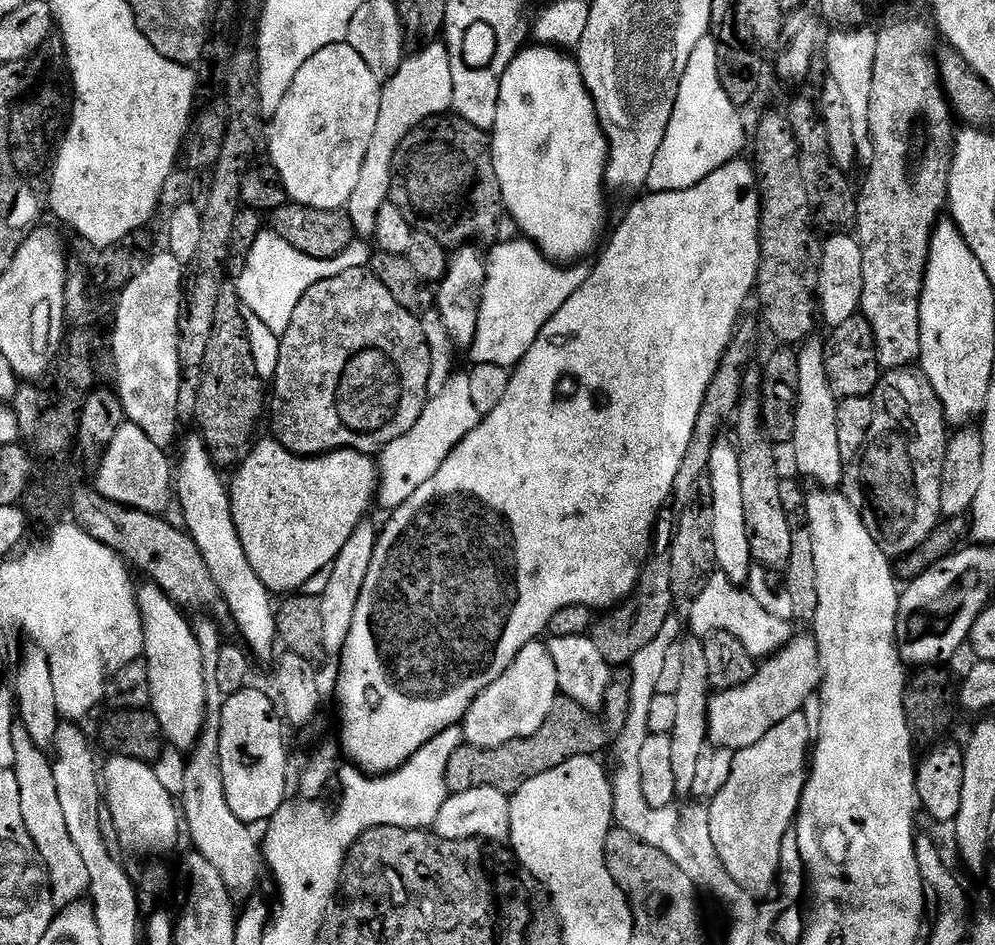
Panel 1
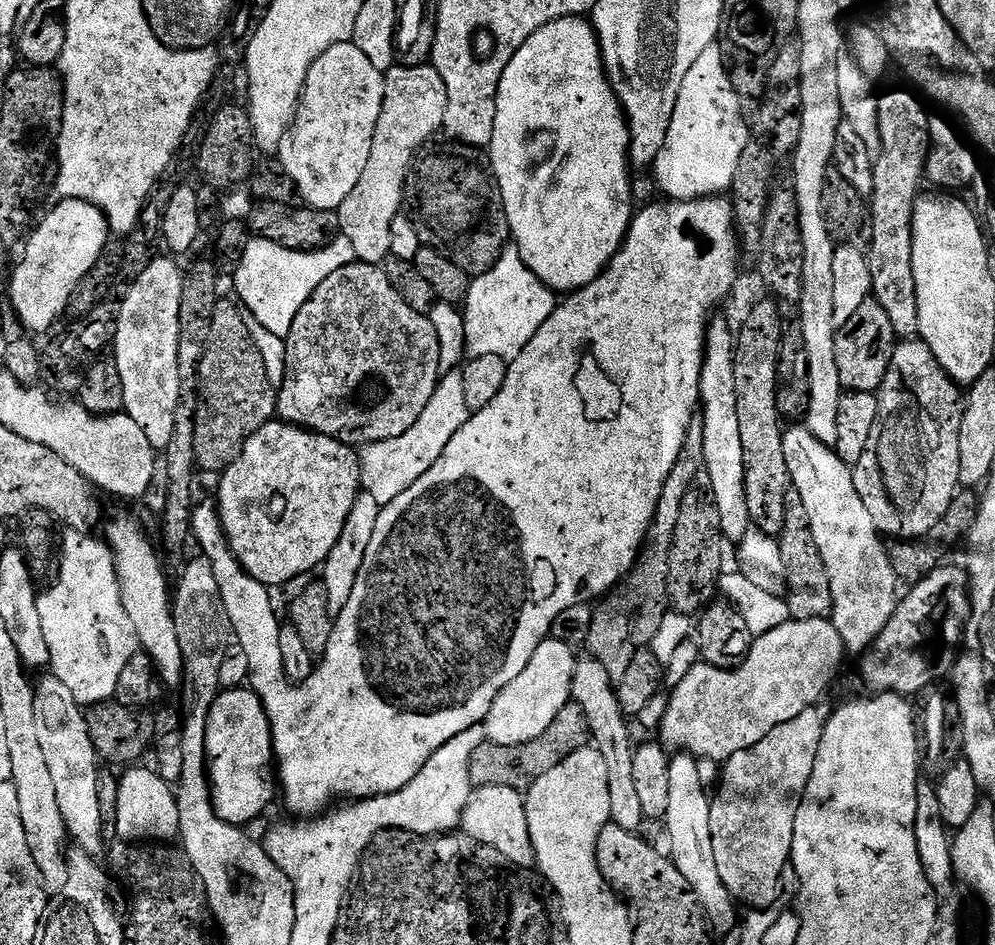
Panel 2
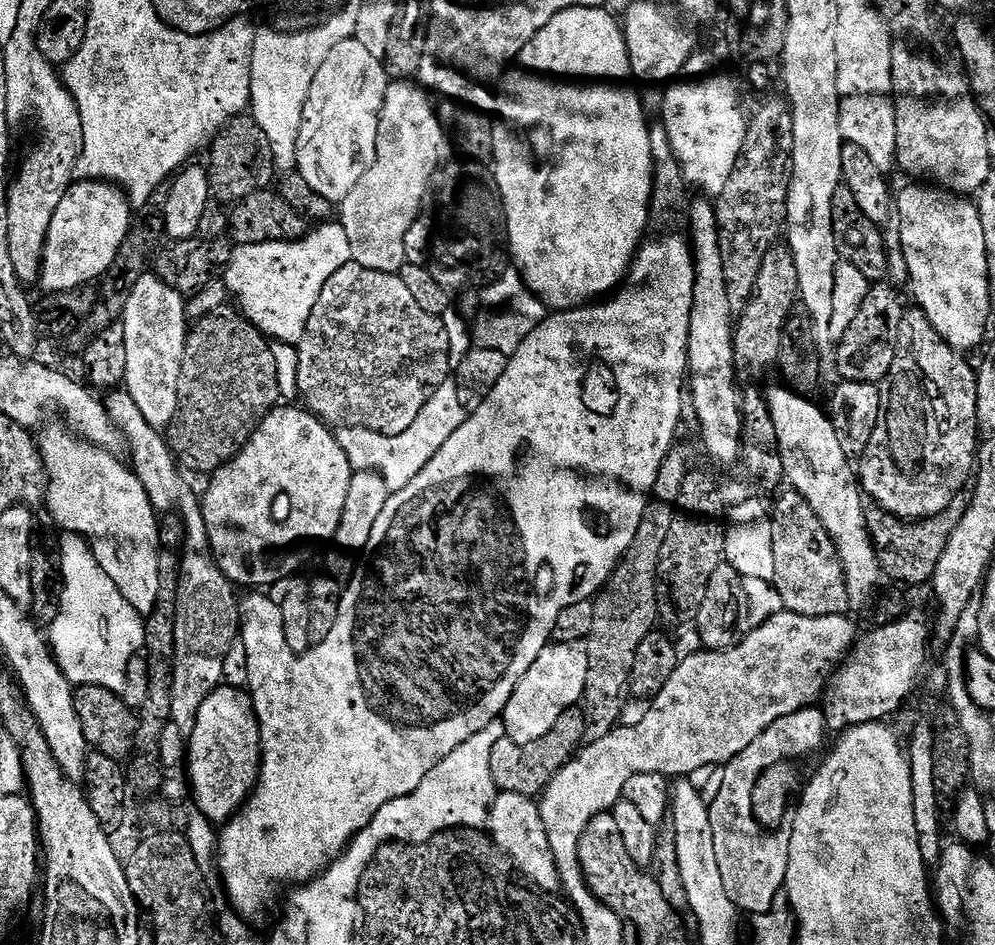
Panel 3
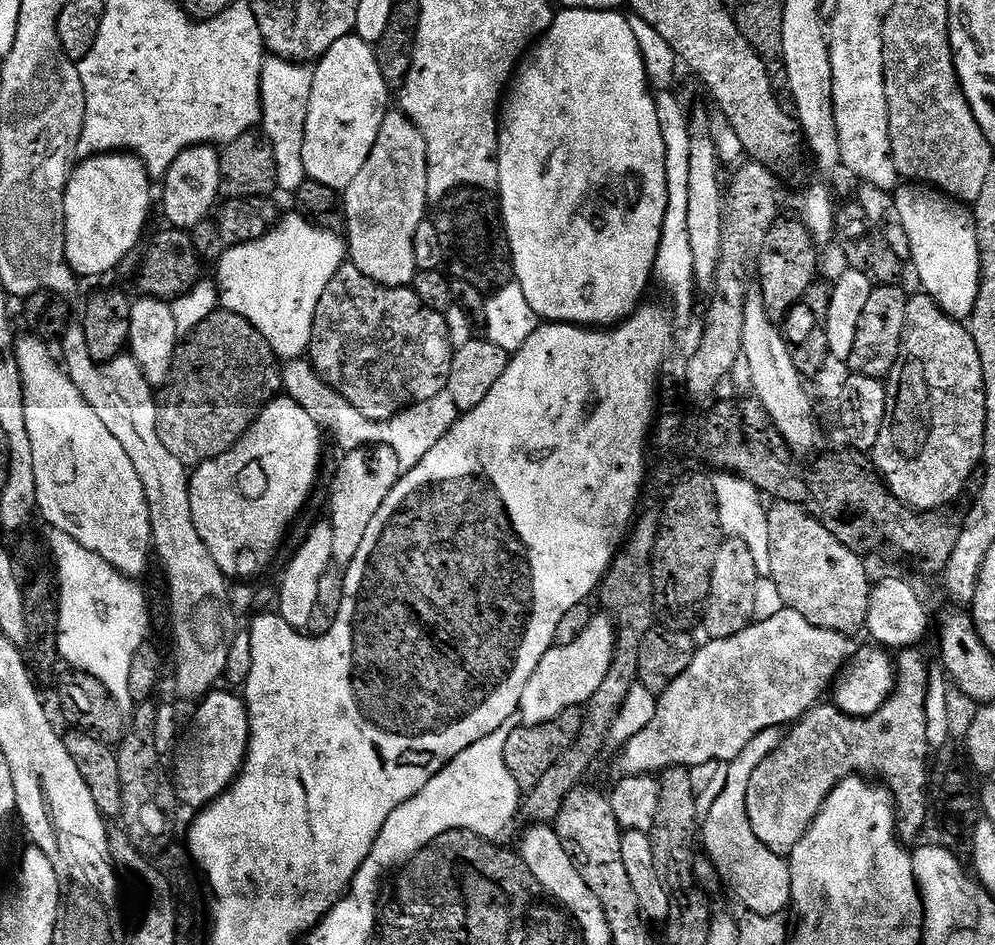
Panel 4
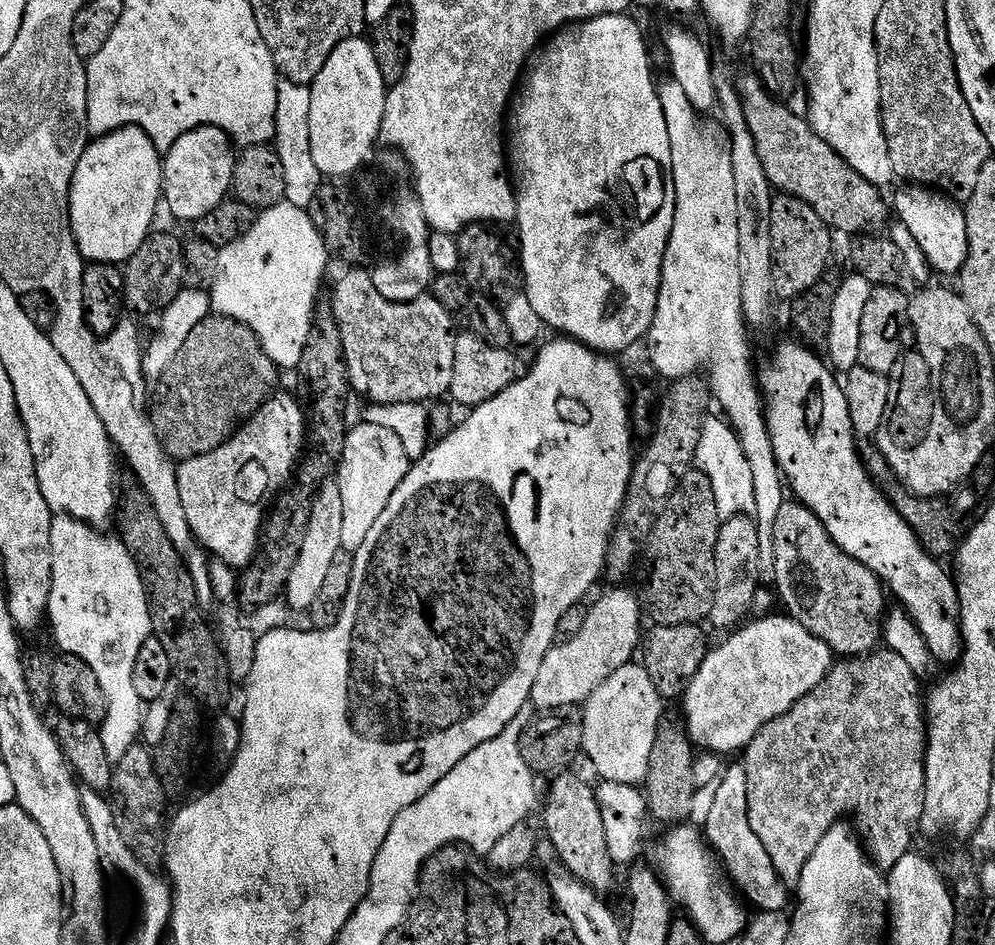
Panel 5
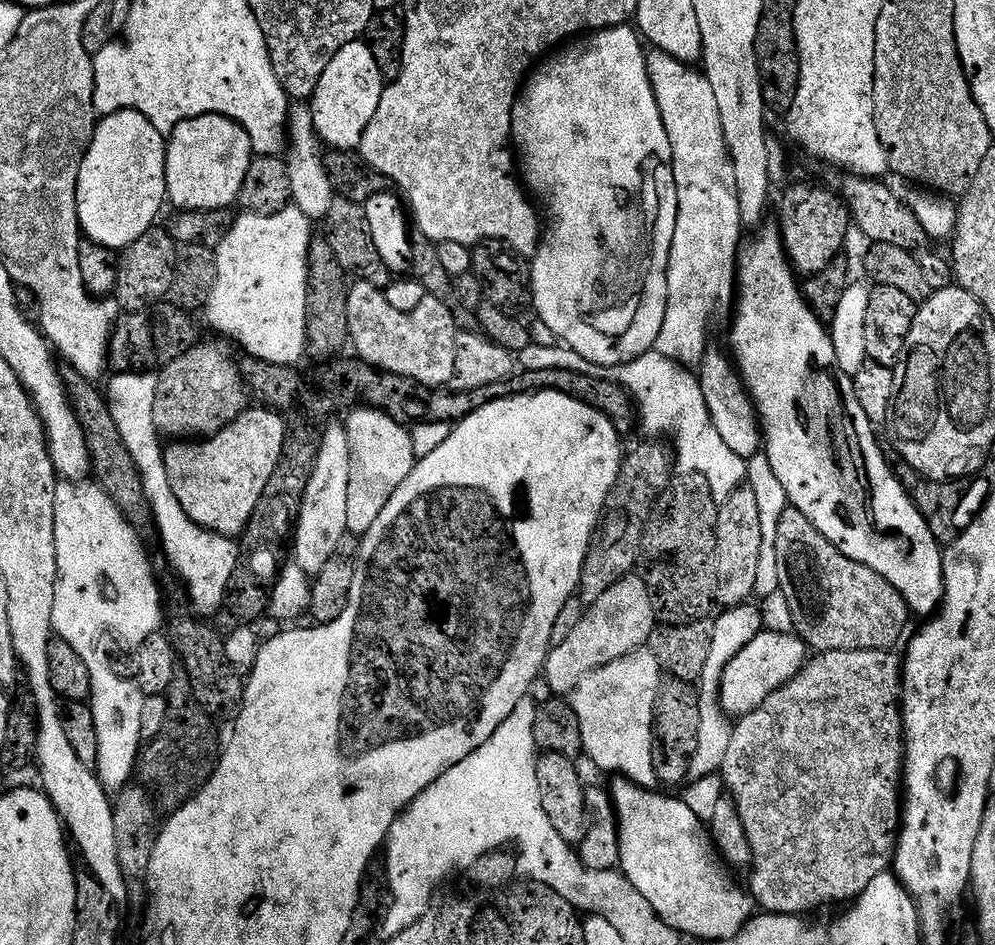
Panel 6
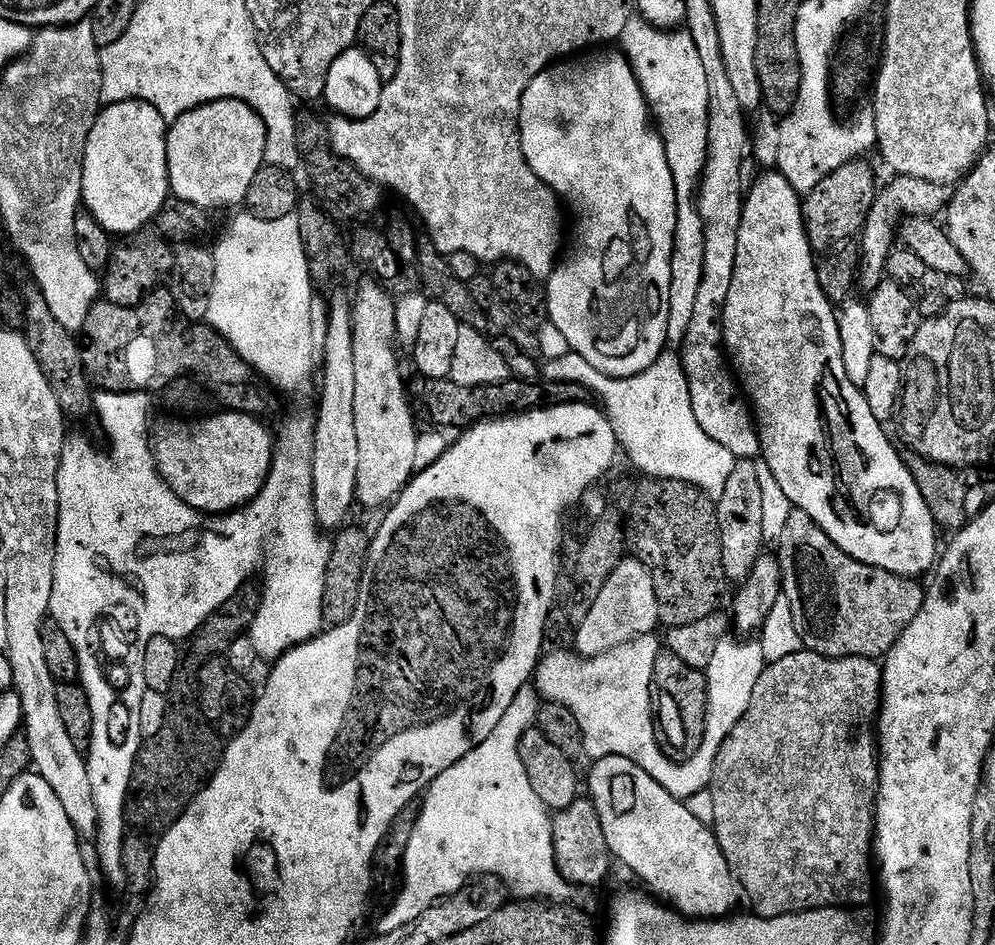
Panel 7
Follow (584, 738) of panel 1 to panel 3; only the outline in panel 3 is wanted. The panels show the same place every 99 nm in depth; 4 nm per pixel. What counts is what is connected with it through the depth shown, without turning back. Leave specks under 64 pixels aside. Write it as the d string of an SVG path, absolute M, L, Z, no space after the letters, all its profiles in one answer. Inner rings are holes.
M567 715L558 718L550 730L538 742L526 742L525 744L516 744L507 738L500 740L494 746L490 754L490 774L494 778L497 789L500 792L513 792L523 796L539 797L547 788L560 769L576 755L578 743L572 736L568 736L568 723L570 722Z

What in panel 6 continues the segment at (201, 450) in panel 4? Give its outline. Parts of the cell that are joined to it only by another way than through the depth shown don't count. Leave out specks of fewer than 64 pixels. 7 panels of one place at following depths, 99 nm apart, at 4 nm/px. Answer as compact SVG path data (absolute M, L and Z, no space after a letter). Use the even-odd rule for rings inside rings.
M199 342L188 352L163 365L156 381L154 426L161 437L176 442L218 434L250 407L249 388L240 372L237 357L232 357L224 344Z

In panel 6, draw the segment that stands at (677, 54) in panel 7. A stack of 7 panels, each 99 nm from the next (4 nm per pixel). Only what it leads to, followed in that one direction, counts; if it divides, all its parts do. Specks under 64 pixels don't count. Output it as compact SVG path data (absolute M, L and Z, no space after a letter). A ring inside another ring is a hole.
M652 50L647 53L647 57L648 77L656 95L658 110L662 114L662 122L666 126L666 134L670 138L674 186L678 190L678 222L674 226L674 242L670 246L670 262L666 274L666 318L662 318L662 330L656 339L654 351L679 364L696 366L710 347L708 331L712 328L712 319L719 314L720 308L733 307L734 289L738 284L742 225L734 166L728 154L726 138L722 134L722 118L718 114L714 86L710 86L707 76L693 65L683 64L678 58L665 52Z

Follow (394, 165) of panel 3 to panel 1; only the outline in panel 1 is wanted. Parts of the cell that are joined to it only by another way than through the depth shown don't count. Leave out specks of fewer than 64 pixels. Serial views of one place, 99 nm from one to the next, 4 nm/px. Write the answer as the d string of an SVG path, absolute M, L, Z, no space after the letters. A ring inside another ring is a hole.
M429 42L413 54L405 55L400 69L389 80L383 81L380 93L382 106L378 110L378 123L374 126L374 138L362 162L362 174L358 174L358 186L350 194L346 211L357 237L375 237L379 211L389 203L394 179L396 152L402 142L422 122L434 116L445 115L452 108L454 79L450 68L450 54L444 42Z

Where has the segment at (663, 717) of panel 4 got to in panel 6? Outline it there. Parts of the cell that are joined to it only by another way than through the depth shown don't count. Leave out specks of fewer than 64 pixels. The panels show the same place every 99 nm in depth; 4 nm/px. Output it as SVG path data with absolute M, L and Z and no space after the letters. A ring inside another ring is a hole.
M763 630L726 665L721 678L719 706L729 717L741 718L762 706L774 690L786 686L803 670L810 652L803 640L787 632Z

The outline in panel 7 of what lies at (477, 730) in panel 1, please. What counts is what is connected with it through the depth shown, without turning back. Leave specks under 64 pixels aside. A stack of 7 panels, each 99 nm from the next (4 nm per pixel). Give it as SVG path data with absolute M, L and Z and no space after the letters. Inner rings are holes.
M625 558L610 574L606 586L602 586L602 594L598 594L590 614L578 621L574 632L575 651L587 658L606 654L618 646L639 636L651 636L658 628L658 598L654 590L654 578L648 567L635 558Z

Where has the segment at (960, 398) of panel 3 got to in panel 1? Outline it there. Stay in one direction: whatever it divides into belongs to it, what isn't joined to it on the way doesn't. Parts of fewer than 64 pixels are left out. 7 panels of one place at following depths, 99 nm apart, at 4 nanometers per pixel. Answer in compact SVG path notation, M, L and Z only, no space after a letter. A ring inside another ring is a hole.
M893 368L885 371L870 399L874 406L874 422L859 460L845 471L842 491L862 518L866 530L870 530L874 542L878 542L890 558L899 558L913 552L941 523L942 470L950 425L944 420L942 402L934 394L928 377L916 370Z

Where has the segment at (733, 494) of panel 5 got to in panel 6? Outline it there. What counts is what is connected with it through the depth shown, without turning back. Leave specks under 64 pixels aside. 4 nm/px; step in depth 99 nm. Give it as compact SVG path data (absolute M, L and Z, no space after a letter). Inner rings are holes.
M533 342L518 354L518 364L523 371L570 370L593 376L595 380L613 380L625 388L636 401L638 424L648 438L668 438L672 436L674 464L681 473L697 472L710 482L716 504L724 504L734 494L734 490L745 487L748 479L748 461L742 459L722 438L714 427L714 422L706 410L706 400L702 398L700 377L691 367L676 360L650 351L634 358L629 364L618 368L601 368L582 358L573 348L559 343L539 344ZM560 347L560 348L559 348ZM521 364L521 365L520 365ZM676 443L676 448L675 444Z

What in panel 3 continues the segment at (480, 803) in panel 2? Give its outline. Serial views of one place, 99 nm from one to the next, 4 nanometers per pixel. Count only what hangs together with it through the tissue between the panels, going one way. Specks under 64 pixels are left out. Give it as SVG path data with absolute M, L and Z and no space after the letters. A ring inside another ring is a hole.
M500 792L488 812L486 828L493 842L510 857L521 874L530 878L532 884L551 894L561 891L562 885L554 860L554 850L550 848L550 838L546 838L546 826L542 826L539 803L533 797Z

